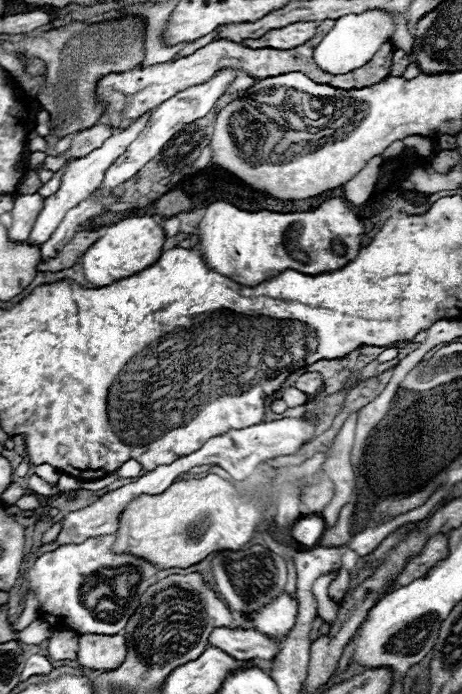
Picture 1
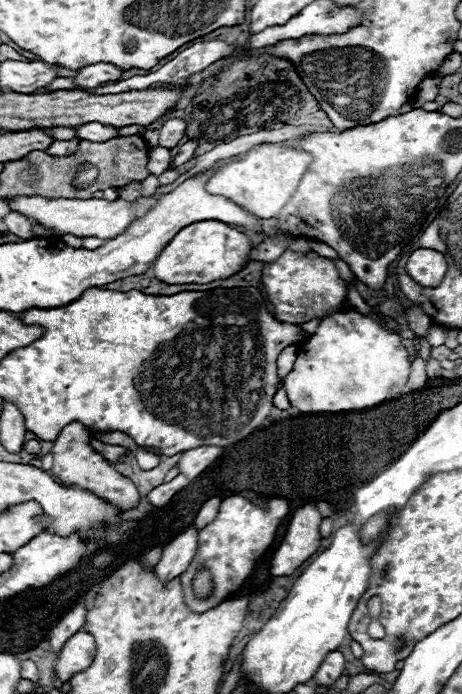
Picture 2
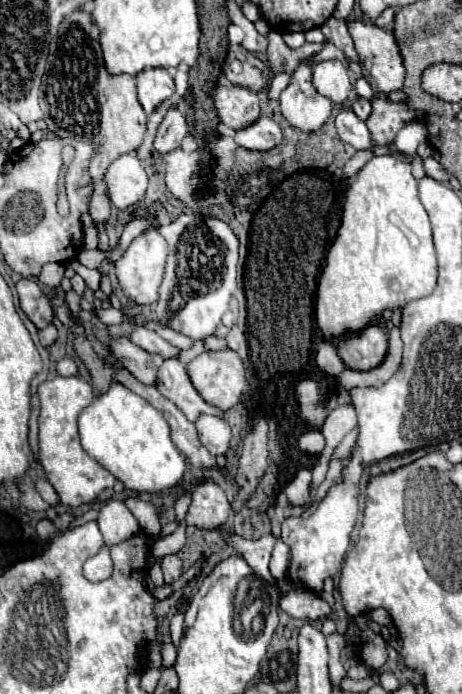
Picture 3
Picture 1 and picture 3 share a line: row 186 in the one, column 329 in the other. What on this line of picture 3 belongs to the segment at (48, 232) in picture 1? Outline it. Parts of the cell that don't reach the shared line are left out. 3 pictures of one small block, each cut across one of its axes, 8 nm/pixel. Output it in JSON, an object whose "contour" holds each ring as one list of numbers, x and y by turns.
{"contour":[[324,60,314,66,312,84,322,96,330,98,334,104,342,104,352,94,352,82,348,70,340,60]]}

